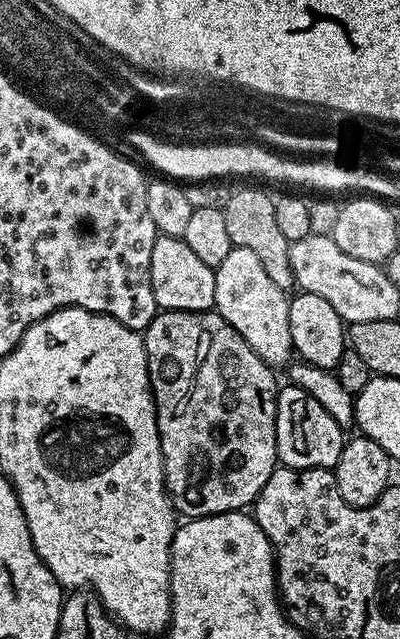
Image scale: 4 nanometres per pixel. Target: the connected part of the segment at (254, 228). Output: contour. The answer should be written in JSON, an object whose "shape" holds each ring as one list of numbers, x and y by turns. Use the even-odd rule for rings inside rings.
{"shape":[[234,189,224,208,227,220,227,233,231,235,234,246,248,248,261,263,263,272,268,278,279,284,279,288,286,292,294,289,295,283,291,272,291,256,289,255,289,241,279,229,275,221,274,195,265,190,238,190]]}

